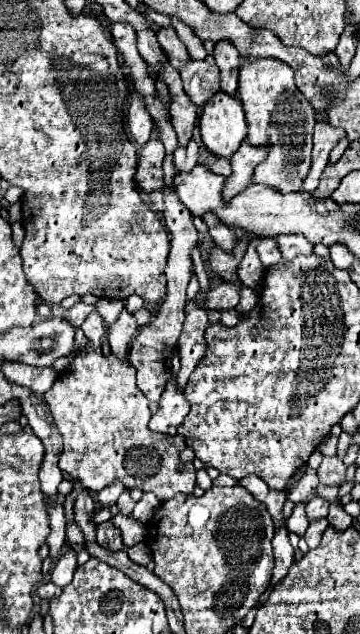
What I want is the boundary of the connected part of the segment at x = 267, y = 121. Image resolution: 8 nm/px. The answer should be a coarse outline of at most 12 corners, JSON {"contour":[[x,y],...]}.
{"contour":[[242,59],[252,177],[302,191],[314,111],[278,59]]}

